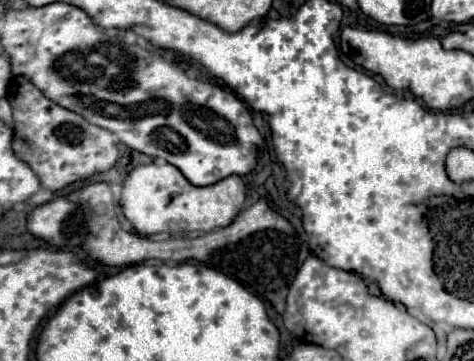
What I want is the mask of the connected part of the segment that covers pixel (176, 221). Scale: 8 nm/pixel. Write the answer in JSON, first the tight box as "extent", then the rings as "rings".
{"extent":[120,163,246,235],"rings":[[[170,163],[138,165],[122,181],[120,209],[140,235],[152,233],[186,233],[186,231],[214,231],[230,225],[246,199],[246,185],[238,175],[226,177],[210,187],[194,187]]]}

